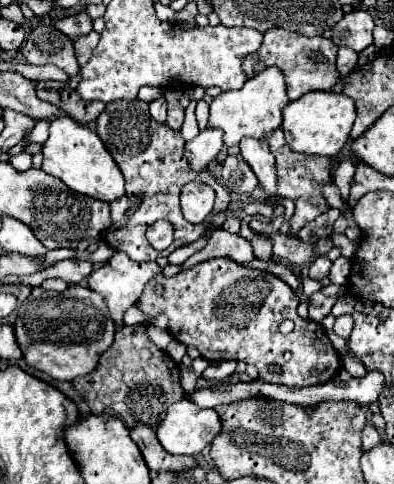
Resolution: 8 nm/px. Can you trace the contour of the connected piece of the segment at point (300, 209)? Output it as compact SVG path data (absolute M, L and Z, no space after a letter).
M275 129L267 135L261 137L261 141L265 141L269 145L269 151L273 153L273 157L277 159L277 177L279 177L279 183L277 183L277 191L291 199L295 203L295 211L289 219L289 237L297 239L297 233L301 231L301 227L305 227L307 223L311 223L317 215L329 211L329 203L323 195L323 189L325 185L333 183L333 175L331 175L331 169L335 165L335 159L333 157L317 157L317 155L303 155L303 153L297 153L289 147L289 143L285 141L285 135L283 135L283 129Z

